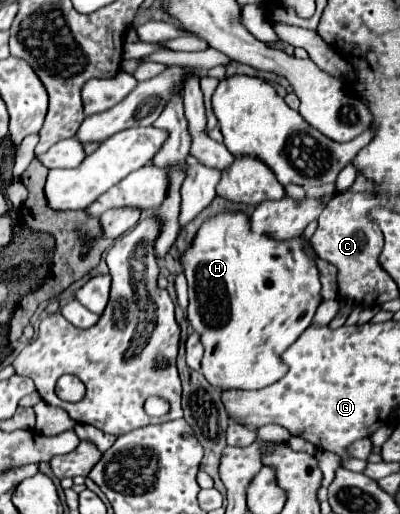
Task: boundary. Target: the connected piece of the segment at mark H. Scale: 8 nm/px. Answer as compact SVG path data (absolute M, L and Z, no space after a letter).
M227 211L213 215L197 231L191 249L183 255L183 269L189 281L187 319L205 347L201 371L213 387L221 391L263 389L289 371L281 355L311 325L311 319L321 303L317 269L313 267L313 257L303 249L307 243L309 241L305 237L289 243L277 243L273 239L265 239L263 235L253 235L245 213Z

